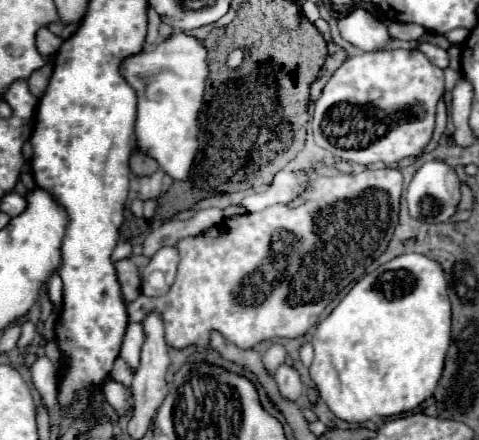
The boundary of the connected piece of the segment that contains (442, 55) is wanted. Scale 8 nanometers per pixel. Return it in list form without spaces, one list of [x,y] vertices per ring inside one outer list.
[[[420,44],[418,50],[424,52],[426,58],[428,58],[432,64],[436,64],[438,68],[444,70],[444,68],[450,66],[450,56],[448,56],[448,52],[446,52],[444,48],[438,48],[438,46],[434,46],[434,44]]]

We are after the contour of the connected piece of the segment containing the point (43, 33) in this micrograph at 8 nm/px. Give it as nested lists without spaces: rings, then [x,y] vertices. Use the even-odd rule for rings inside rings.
[[[40,28],[38,30],[38,34],[36,34],[36,48],[38,48],[40,56],[46,58],[46,56],[54,54],[60,48],[60,44],[62,44],[62,38],[52,34],[48,28]]]

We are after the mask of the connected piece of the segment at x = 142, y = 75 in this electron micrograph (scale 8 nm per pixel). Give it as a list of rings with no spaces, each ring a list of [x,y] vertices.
[[[176,30],[168,38],[158,42],[156,48],[132,54],[120,64],[120,74],[138,94],[138,112],[134,126],[138,150],[154,158],[160,168],[174,180],[186,180],[196,156],[198,112],[208,78],[206,56],[208,50],[202,40]]]

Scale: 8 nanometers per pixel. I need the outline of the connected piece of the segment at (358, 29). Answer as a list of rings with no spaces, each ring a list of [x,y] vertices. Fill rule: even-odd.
[[[354,8],[338,18],[340,36],[364,52],[372,52],[390,40],[388,28],[368,10]]]

